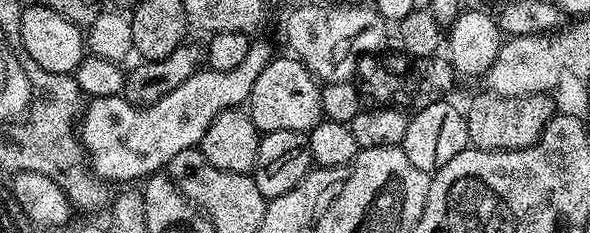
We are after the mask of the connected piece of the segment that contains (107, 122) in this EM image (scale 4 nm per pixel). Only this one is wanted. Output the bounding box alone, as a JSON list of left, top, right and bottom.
[78,40,274,183]

